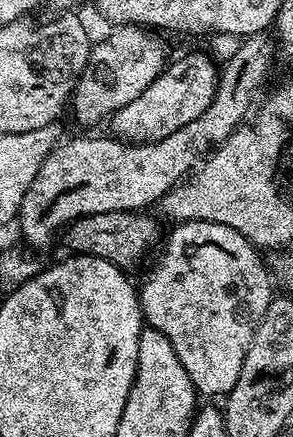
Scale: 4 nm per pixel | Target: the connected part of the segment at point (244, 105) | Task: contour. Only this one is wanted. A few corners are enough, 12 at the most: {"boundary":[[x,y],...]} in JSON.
{"boundary":[[241,38],[208,111],[162,141],[63,140],[16,225],[142,211],[247,120],[276,41]]}

